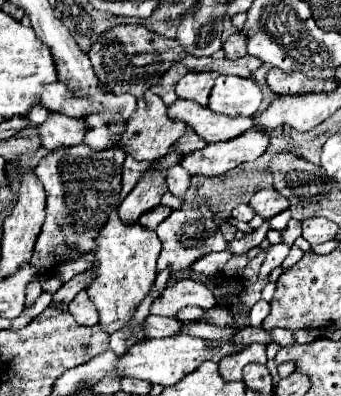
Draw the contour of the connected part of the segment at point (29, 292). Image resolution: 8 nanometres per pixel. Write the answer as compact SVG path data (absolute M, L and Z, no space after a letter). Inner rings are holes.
M38 279L30 282L26 287L25 307L33 304L42 293L42 288Z

